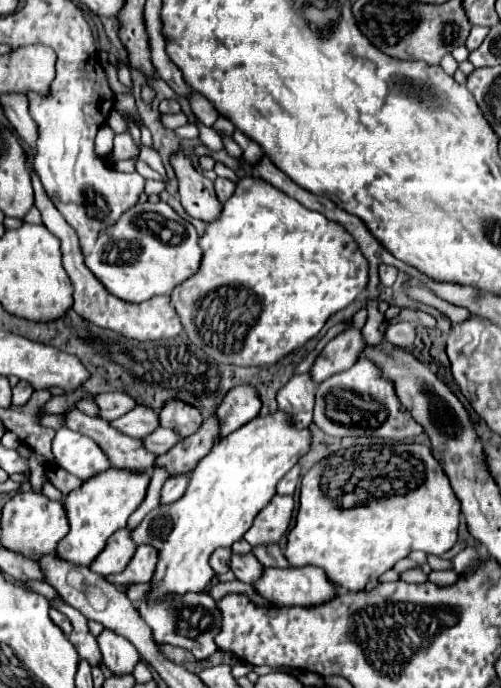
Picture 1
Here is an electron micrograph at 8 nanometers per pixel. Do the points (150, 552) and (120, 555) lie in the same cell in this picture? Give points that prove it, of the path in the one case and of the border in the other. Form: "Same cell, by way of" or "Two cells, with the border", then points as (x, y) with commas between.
Two cells, with the border (105, 576), (121, 573), (135, 555), (139, 545)

